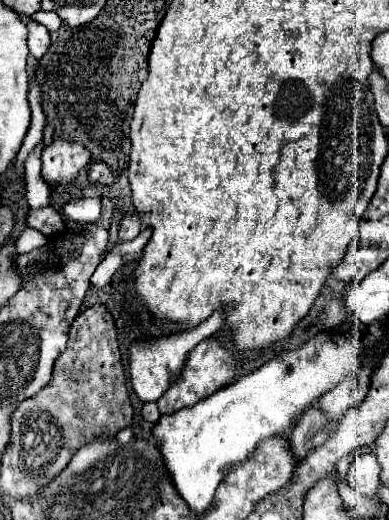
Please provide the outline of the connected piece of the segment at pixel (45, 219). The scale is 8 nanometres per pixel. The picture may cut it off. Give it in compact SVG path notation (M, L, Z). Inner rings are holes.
M31 208L27 212L27 228L35 228L45 236L57 236L63 232L65 224L55 208L39 208L39 210Z

